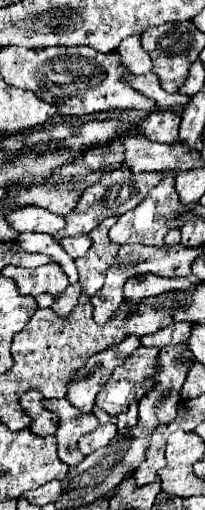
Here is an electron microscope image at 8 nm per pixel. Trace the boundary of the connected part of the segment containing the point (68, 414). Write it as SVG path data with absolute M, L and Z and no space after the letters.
M46 399L46 407L50 407L50 411L54 411L60 419L56 431L60 459L66 465L76 465L84 459L78 449L78 439L98 427L96 415L76 409L68 399Z

